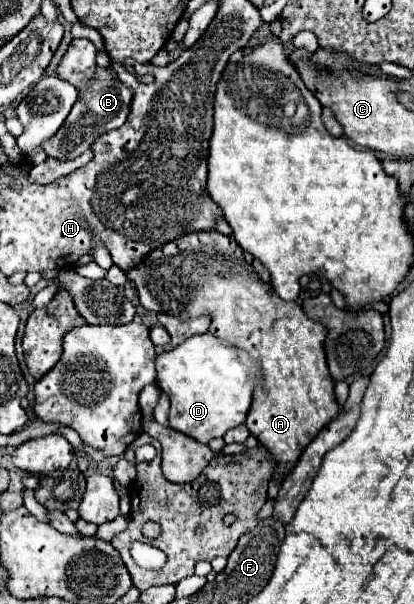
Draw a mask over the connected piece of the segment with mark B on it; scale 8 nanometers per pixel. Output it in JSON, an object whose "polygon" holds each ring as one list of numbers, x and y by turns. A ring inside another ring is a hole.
{"polygon":[[95,78,87,84,87,90,79,90,79,100,71,108,71,114,67,116,63,126,41,144,41,148,45,150,47,156,59,158,59,160,81,156,85,150,89,150,89,146,93,144,95,138,99,138,107,130,123,126,129,116,129,108,131,108,131,90,129,88,125,88,115,78,109,78,109,80]]}

